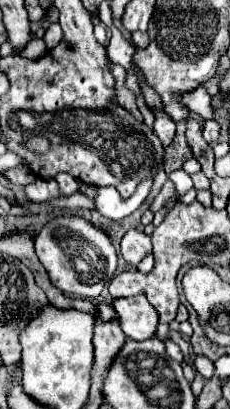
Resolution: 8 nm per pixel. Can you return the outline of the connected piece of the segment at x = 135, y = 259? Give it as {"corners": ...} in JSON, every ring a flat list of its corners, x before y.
{"corners":[[137,229,127,231,125,237,121,239,121,255,133,267,137,267,151,251,153,251,151,237,141,233,141,231,137,231]]}

